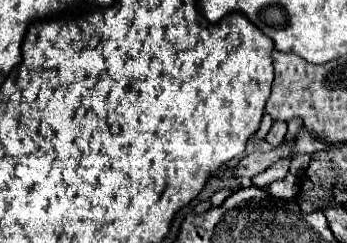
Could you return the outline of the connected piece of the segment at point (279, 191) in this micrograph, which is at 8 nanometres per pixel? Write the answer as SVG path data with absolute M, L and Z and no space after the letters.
M288 174L284 176L282 180L276 180L268 186L268 192L274 196L274 198L282 198L282 200L292 200L298 192L298 178Z

